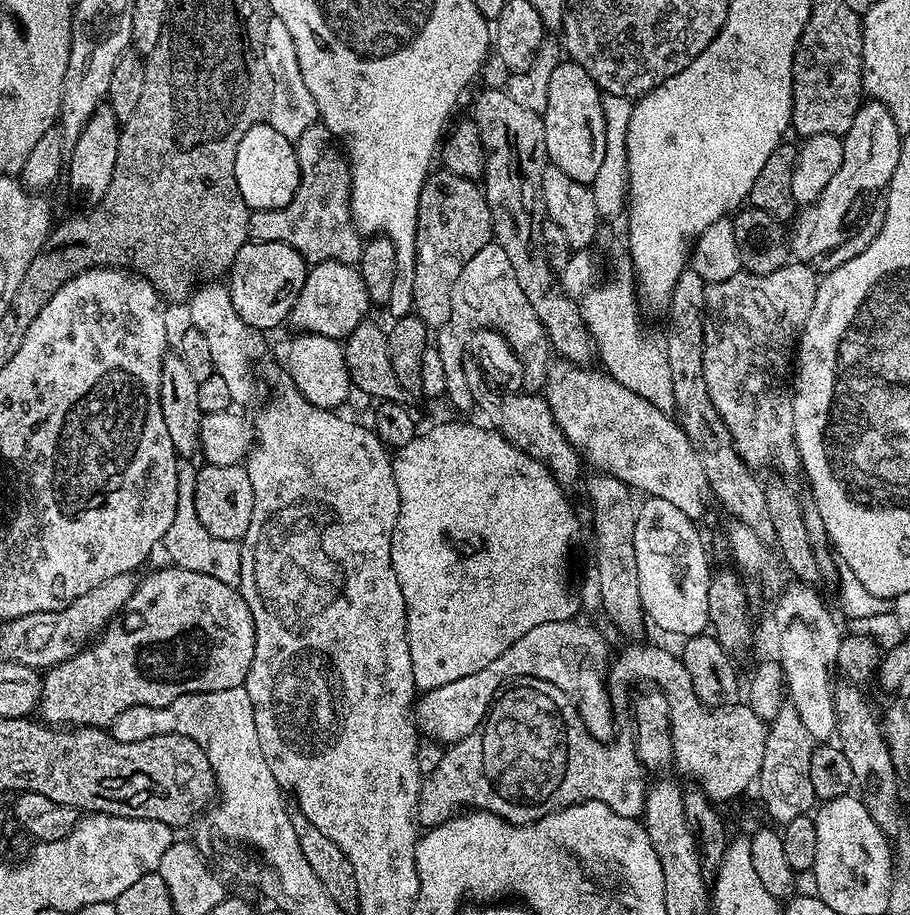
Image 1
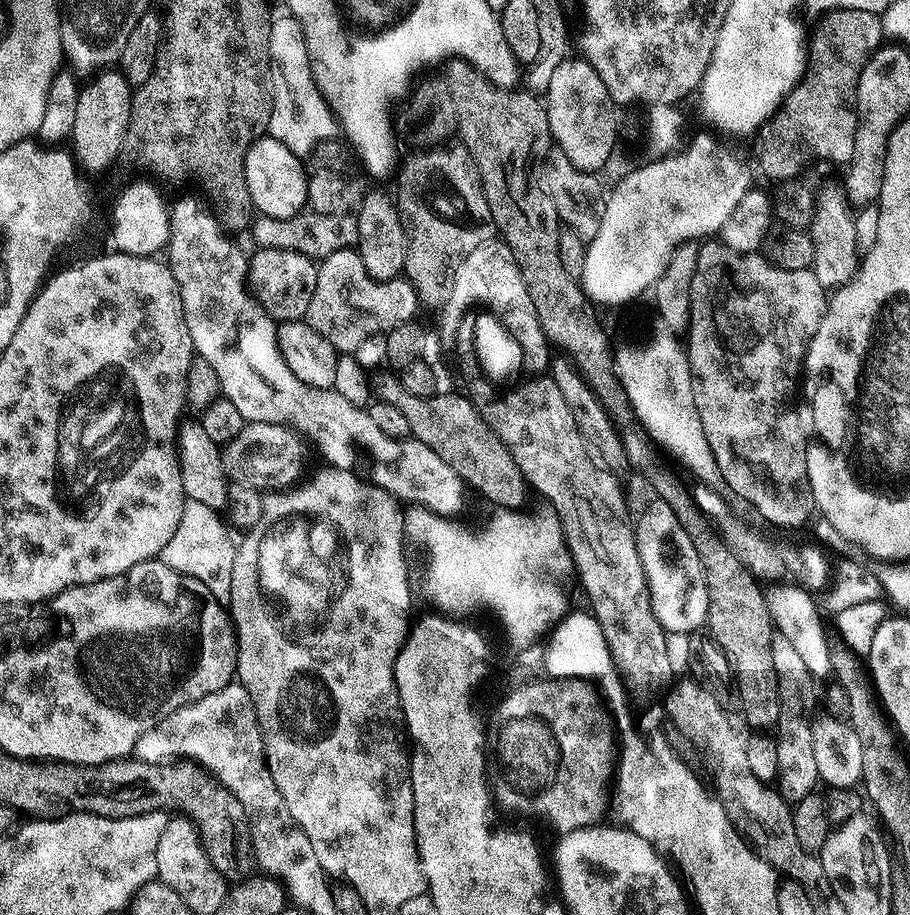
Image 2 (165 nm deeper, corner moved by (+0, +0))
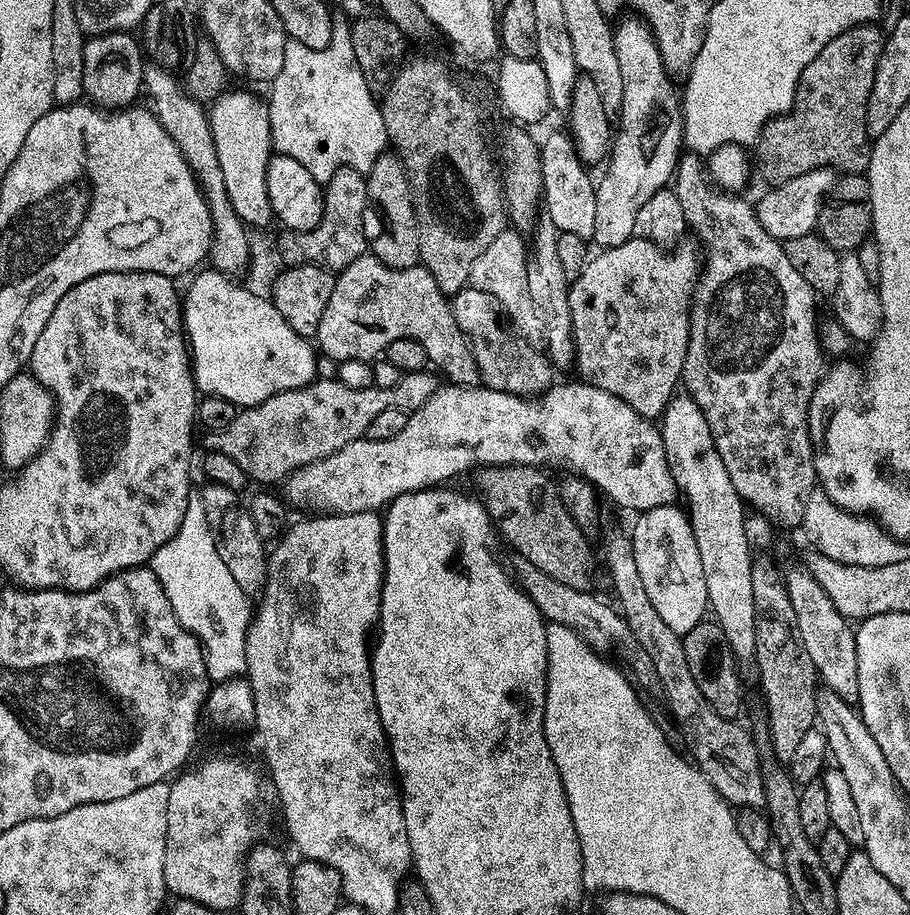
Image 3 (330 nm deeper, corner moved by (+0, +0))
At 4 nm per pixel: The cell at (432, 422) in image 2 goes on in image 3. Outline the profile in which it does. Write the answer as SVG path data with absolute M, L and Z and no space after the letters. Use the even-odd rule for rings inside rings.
M489 464L475 473L480 487L479 499L484 501L492 523L510 543L516 544L523 559L533 563L550 578L580 591L589 591L588 571L598 560L592 557L585 529L577 524L560 497L559 487L539 467L518 464Z

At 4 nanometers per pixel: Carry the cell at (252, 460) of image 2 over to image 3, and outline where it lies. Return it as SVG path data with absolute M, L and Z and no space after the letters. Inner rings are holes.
M576 380L574 384L559 384L551 385L539 397L522 397L512 395L509 392L494 391L490 388L483 386L469 386L466 384L454 384L451 382L437 387L434 394L430 394L430 398L425 402L417 412L409 415L406 427L401 430L395 438L386 438L385 440L369 440L361 438L350 442L346 446L342 446L340 450L334 454L330 454L321 460L310 462L306 466L302 466L298 470L294 470L288 476L284 477L282 481L282 496L289 505L292 504L305 504L306 507L312 508L313 513L316 514L335 514L337 512L345 512L352 514L354 512L376 512L383 509L385 506L398 499L400 496L407 496L421 492L424 488L443 485L451 476L460 476L467 468L471 470L479 469L481 466L489 464L502 465L502 464L518 464L530 465L532 467L545 467L550 464L552 466L568 466L574 468L583 479L596 487L603 495L604 493L618 505L634 510L633 512L648 511L657 508L660 505L673 505L675 499L679 495L679 488L673 480L673 475L670 474L668 460L665 458L665 446L662 442L659 427L653 422L645 419L644 416L638 414L636 410L628 403L623 402L616 395L610 394L601 388L594 387L592 384L586 384L583 381Z

